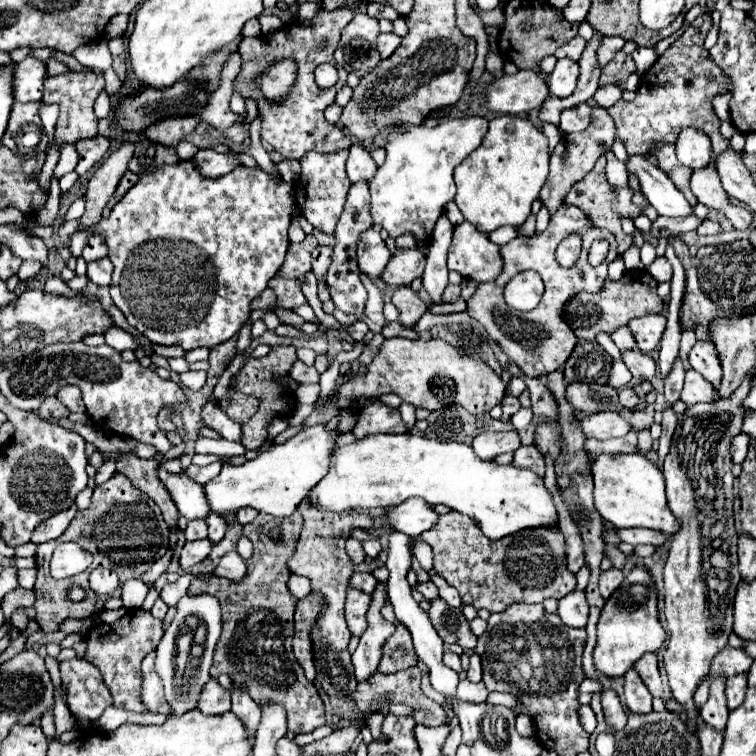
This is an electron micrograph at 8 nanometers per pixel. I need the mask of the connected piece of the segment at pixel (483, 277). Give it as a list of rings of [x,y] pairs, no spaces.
[[[462,222],[454,230],[454,242],[448,254],[448,268],[474,282],[492,282],[502,272],[500,246],[488,234],[480,234],[470,222]]]

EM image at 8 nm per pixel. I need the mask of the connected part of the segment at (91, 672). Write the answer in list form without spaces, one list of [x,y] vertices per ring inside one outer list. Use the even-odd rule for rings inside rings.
[[[84,658],[60,662],[66,704],[76,720],[98,720],[112,704],[112,696],[102,680],[100,670]]]

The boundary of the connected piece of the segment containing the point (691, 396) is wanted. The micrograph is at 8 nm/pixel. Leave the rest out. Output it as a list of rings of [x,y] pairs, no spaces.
[[[690,368],[686,372],[686,382],[684,382],[680,400],[686,406],[698,404],[698,402],[712,402],[714,400],[714,386],[704,376],[700,376],[696,370]]]

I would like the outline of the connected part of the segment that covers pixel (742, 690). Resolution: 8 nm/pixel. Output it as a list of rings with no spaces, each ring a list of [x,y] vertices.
[[[746,674],[740,676],[732,676],[726,682],[726,698],[728,698],[728,710],[738,708],[744,702],[744,694],[746,694]]]

